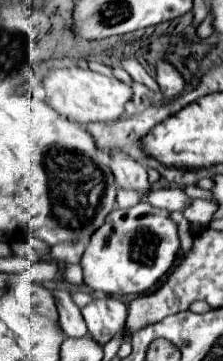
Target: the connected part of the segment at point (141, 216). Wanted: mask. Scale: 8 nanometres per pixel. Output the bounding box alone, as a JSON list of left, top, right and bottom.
[80,201,180,295]

